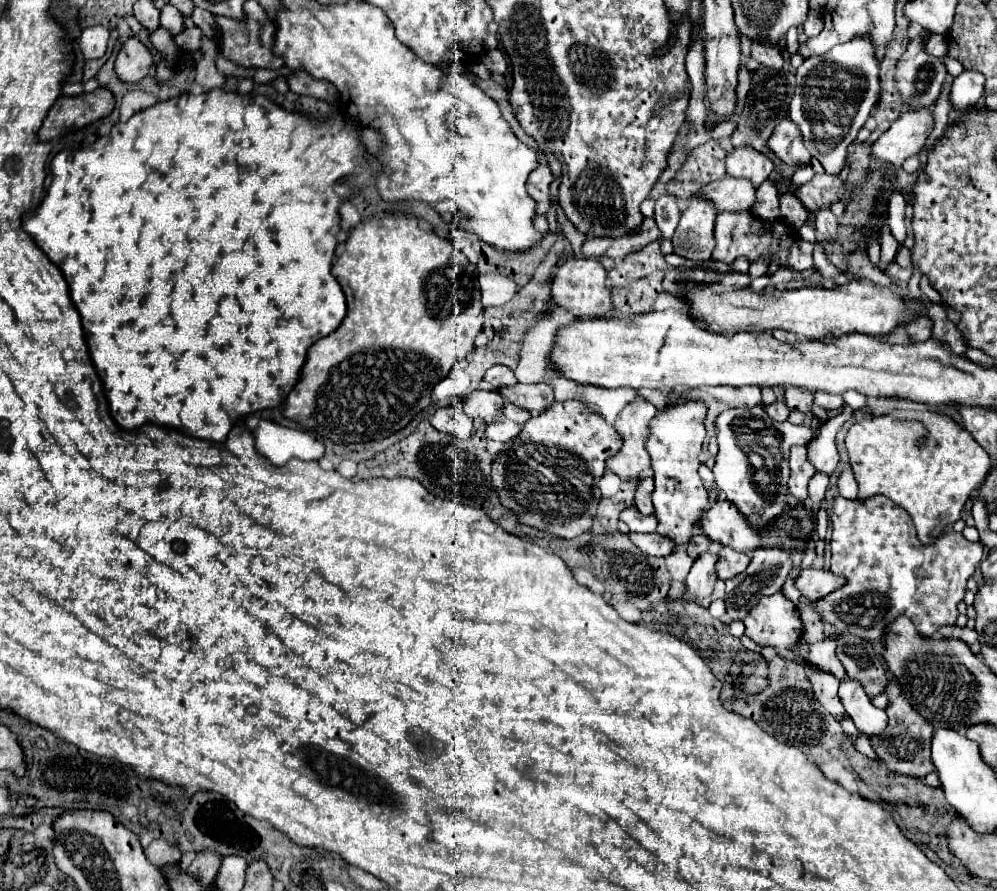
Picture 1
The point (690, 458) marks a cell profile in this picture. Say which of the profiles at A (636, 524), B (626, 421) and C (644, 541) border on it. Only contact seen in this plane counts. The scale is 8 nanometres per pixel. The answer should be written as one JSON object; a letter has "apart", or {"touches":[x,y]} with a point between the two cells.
{"A":{"touches":[657,522]},"B":{"touches":[646,437]},"C":{"touches":[667,537]}}

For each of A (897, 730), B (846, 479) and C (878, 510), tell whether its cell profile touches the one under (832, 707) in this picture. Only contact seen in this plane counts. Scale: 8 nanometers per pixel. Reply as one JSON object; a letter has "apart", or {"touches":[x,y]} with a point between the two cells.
{"A":"apart","B":"apart","C":"apart"}

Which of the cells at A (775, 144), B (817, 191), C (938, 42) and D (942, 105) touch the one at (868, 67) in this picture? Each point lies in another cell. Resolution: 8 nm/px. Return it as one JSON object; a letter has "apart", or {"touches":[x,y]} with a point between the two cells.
{"A":{"touches":[801,135]},"B":{"touches":[830,174]},"C":"apart","D":"apart"}

